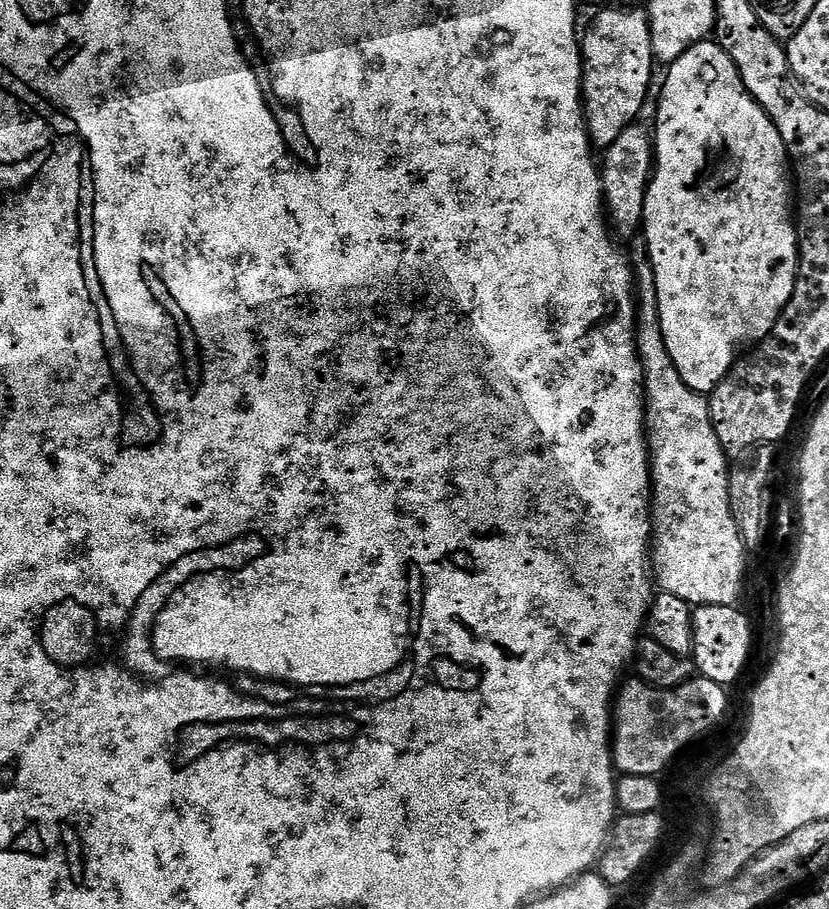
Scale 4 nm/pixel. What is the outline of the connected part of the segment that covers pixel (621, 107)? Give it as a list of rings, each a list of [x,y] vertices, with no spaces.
[[[608,8],[592,20],[588,33],[582,36],[584,58],[584,123],[588,126],[588,138],[597,149],[607,150],[630,125],[637,123],[640,111],[648,100],[648,87],[652,84],[652,39],[648,25],[648,13],[636,8]]]

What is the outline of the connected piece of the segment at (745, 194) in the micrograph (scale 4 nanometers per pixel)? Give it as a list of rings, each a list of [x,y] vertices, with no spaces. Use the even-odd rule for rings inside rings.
[[[711,39],[700,41],[682,58],[667,65],[668,77],[660,92],[660,109],[656,112],[654,127],[654,171],[648,181],[642,237],[648,243],[647,259],[652,265],[656,279],[656,305],[660,311],[660,329],[666,342],[666,350],[686,386],[695,392],[710,394],[726,378],[738,357],[743,344],[755,346],[772,334],[782,310],[794,294],[796,277],[800,267],[800,241],[796,239],[794,219],[794,188],[790,183],[790,161],[788,151],[774,126],[774,122],[762,110],[762,106],[746,90],[730,54]]]

